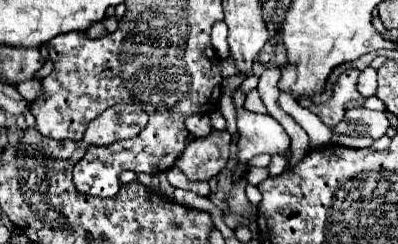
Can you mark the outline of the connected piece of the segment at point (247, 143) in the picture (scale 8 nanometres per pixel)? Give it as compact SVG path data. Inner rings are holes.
M236 90L234 94L234 104L238 110L238 156L240 162L234 170L234 182L238 182L244 162L248 162L252 156L258 154L280 154L280 156L290 156L290 136L286 130L276 122L270 114L254 114L246 112L244 106L244 96Z

